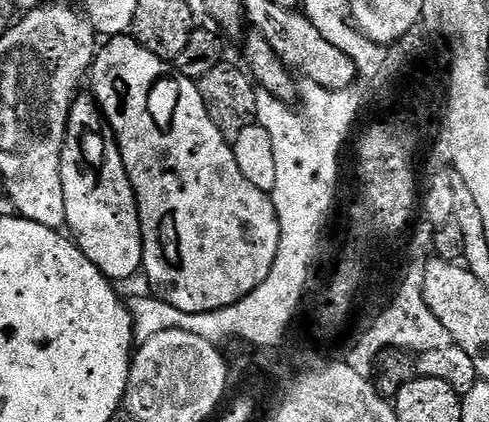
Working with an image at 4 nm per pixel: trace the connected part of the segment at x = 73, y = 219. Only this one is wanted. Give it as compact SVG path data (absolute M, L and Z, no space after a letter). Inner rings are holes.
M75 104L70 111L70 120L66 123L66 144L62 147L59 168L66 204L65 228L72 234L72 240L81 253L111 283L119 283L118 281L126 281L137 273L139 276L142 269L142 220L138 218L138 199L134 195L134 189L130 185L130 177L126 174L125 168L106 169L106 160L109 157L119 156L118 143L111 129L104 127L99 114L94 113L86 113L84 106Z

